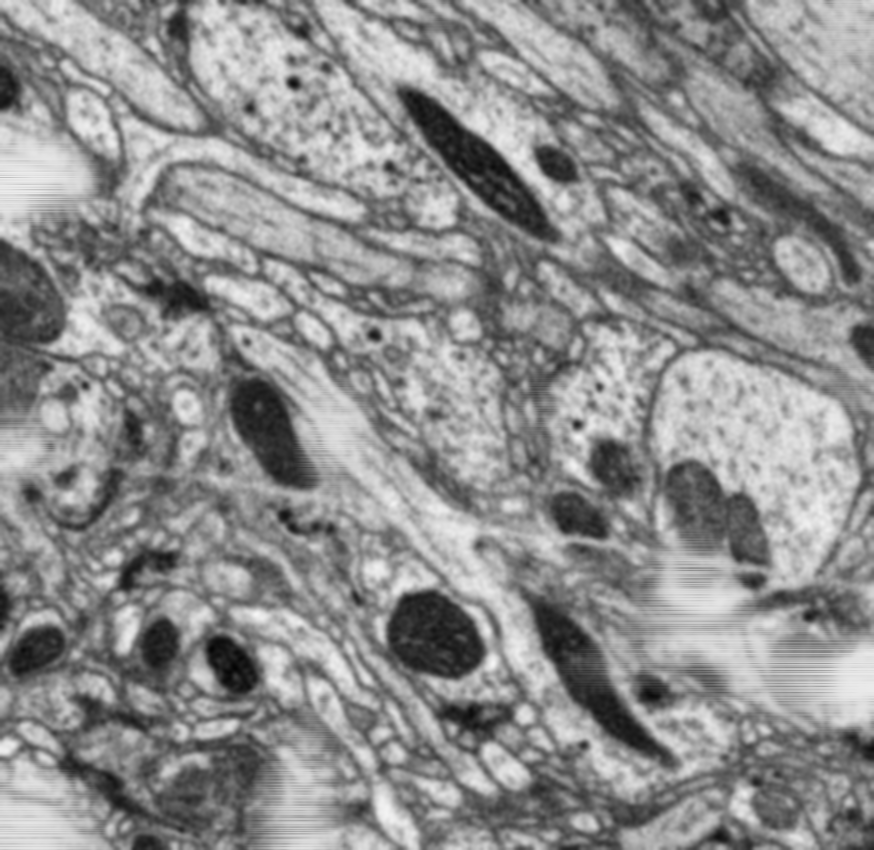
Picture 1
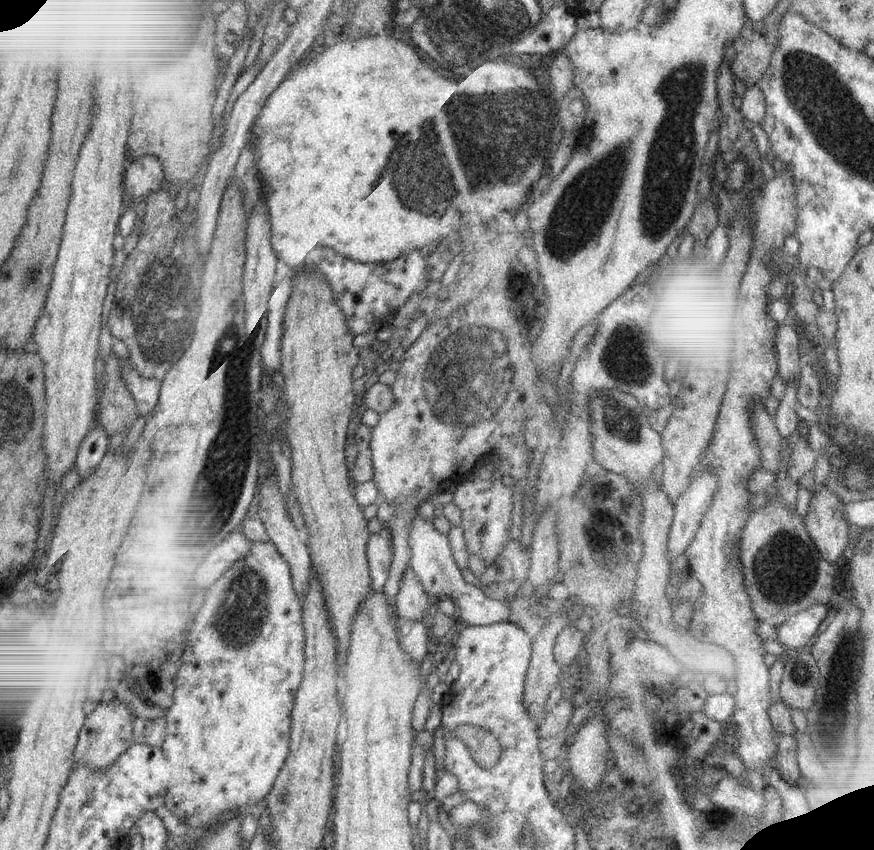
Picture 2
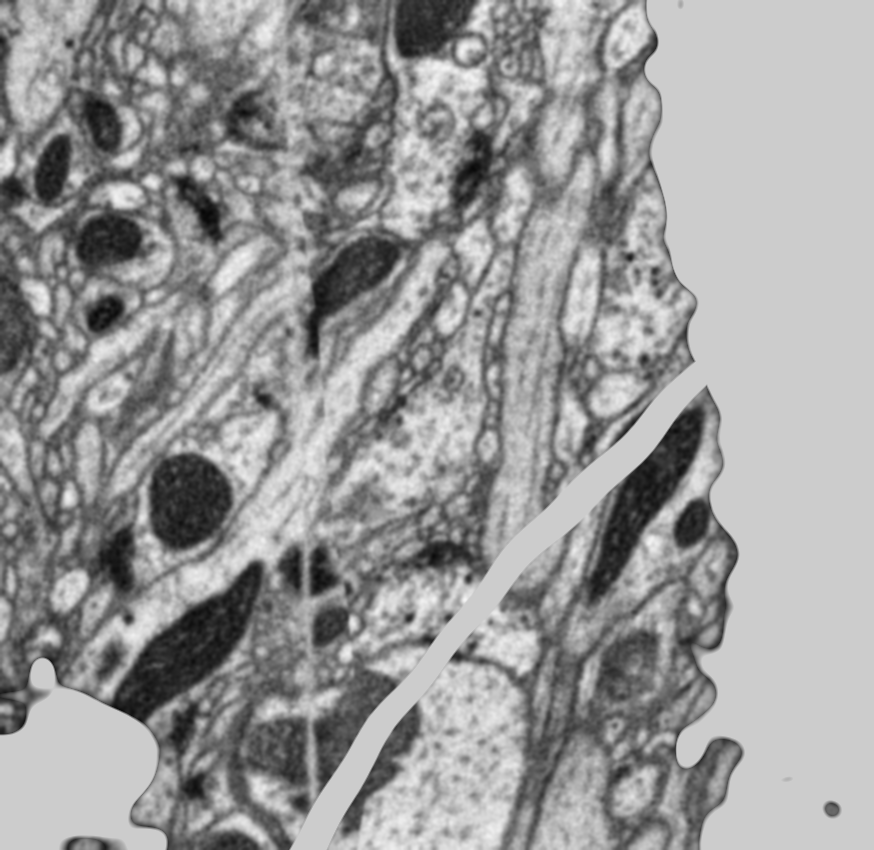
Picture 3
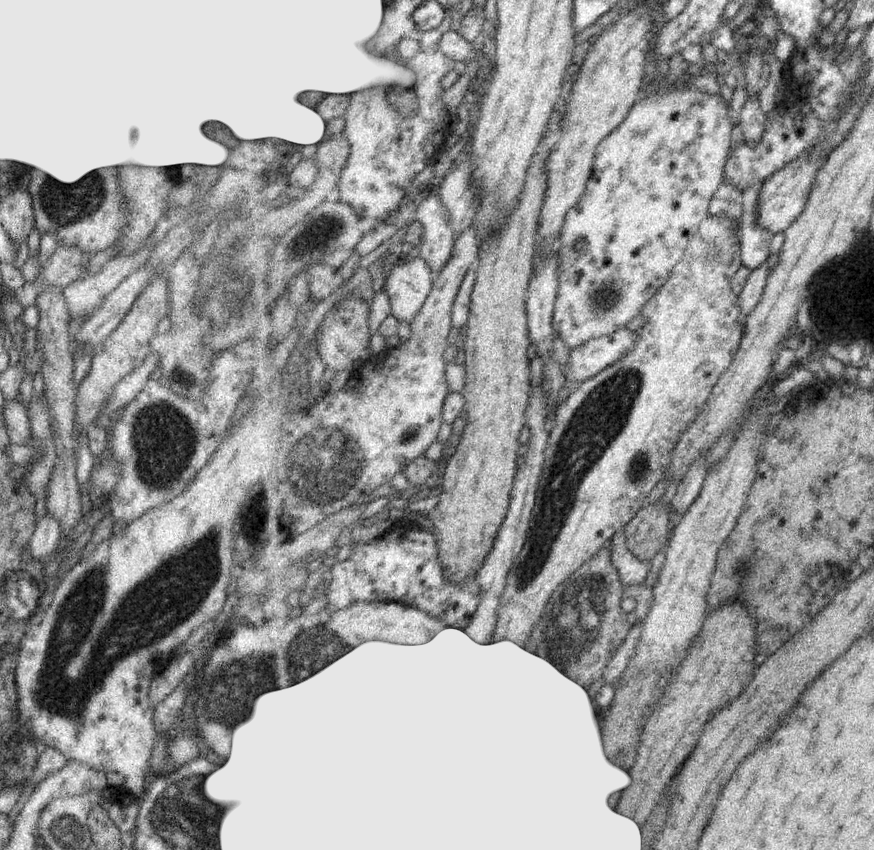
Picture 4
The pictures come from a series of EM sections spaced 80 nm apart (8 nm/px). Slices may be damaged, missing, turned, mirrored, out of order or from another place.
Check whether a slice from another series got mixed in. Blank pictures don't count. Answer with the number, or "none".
none

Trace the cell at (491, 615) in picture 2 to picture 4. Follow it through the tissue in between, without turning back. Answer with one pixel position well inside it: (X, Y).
(410, 286)

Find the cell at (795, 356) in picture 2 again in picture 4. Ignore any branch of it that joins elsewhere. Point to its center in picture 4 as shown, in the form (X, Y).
(16, 421)

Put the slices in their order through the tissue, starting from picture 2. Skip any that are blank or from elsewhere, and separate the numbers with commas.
2, 4, 3, 1

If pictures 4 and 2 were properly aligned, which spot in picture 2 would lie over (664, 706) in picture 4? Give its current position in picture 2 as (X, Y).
(56, 256)

